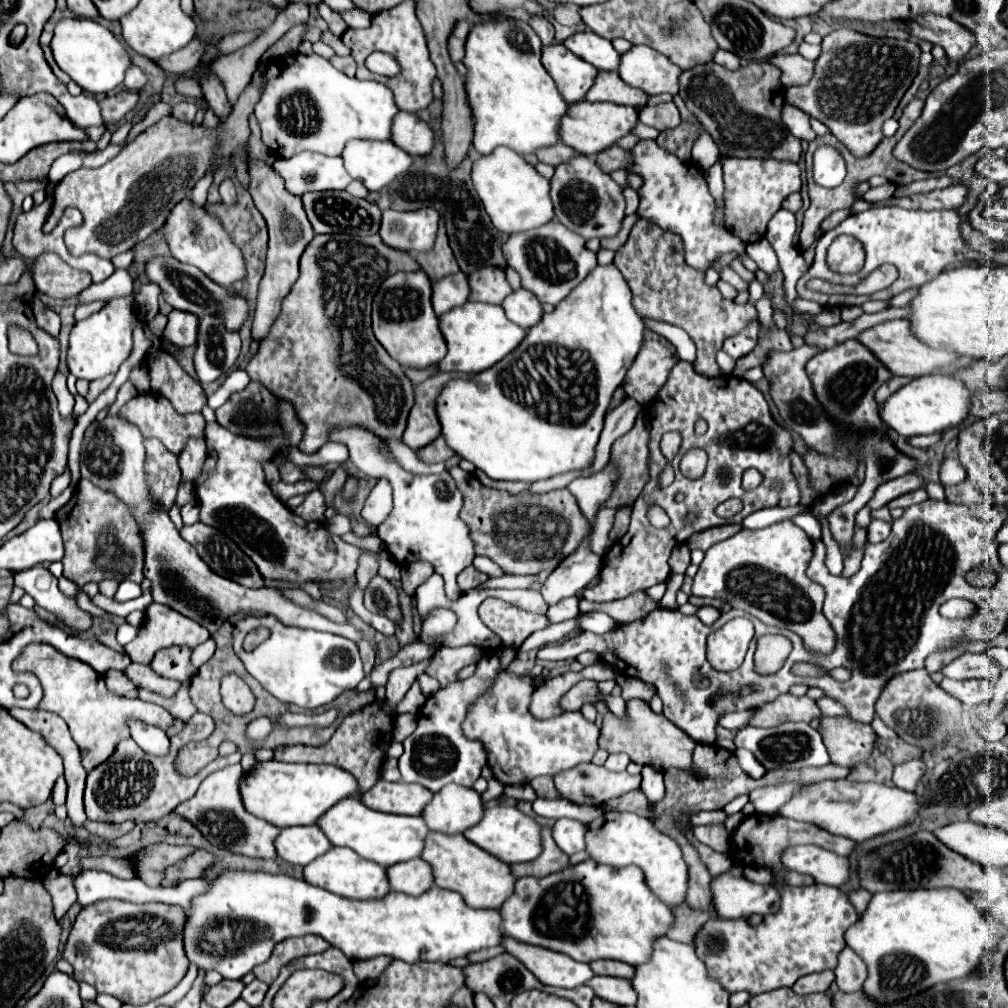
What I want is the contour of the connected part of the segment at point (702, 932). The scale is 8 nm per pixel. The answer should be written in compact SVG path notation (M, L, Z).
M745 866L744 876L757 884L769 885L780 894L778 912L764 916L758 926L750 926L748 920L726 920L710 916L706 924L694 936L694 950L706 964L706 972L712 980L718 980L730 994L746 990L750 996L770 992L782 986L792 986L800 976L834 970L838 954L846 946L844 932L858 920L856 910L834 886L812 884L804 888L778 886L773 883L769 869Z

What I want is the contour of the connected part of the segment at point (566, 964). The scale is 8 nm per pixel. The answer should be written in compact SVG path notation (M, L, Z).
M502 936L500 946L510 956L520 960L530 972L534 972L534 976L542 984L548 984L548 986L576 988L576 986L588 982L590 976L594 976L594 972L590 970L588 964L576 962L570 956L554 952L554 950L522 944L510 936Z

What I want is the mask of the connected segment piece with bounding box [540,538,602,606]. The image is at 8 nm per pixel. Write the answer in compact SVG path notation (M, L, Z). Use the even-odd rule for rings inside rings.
M588 538L578 546L576 552L572 552L544 582L542 596L548 606L568 598L576 596L580 590L584 590L592 578L600 572L602 558L588 550Z

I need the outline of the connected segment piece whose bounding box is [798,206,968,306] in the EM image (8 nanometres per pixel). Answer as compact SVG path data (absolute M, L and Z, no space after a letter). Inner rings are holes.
M896 206L850 214L834 230L822 234L822 238L816 242L814 264L802 276L802 280L798 282L798 294L806 300L818 302L820 306L854 306L854 304L862 304L862 302L868 302L868 300L890 300L892 296L900 294L902 290L918 288L918 284L924 284L924 282L936 278L942 270L946 270L950 266L958 266L964 260L968 260L968 248L960 240L960 230L958 230L958 224L956 224L958 220L954 216L956 216L954 210L902 210L902 208L896 208ZM840 234L850 234L850 236L858 238L864 246L866 264L856 274L838 274L838 272L832 272L828 268L826 250L832 244L832 240ZM882 264L894 264L898 268L900 276L890 288L880 290L872 296L838 296L838 294L830 296L830 294L822 294L822 292L816 294L806 286L808 280L812 280L812 278L820 278L820 280L836 282L836 284L858 284L874 268L882 266Z

